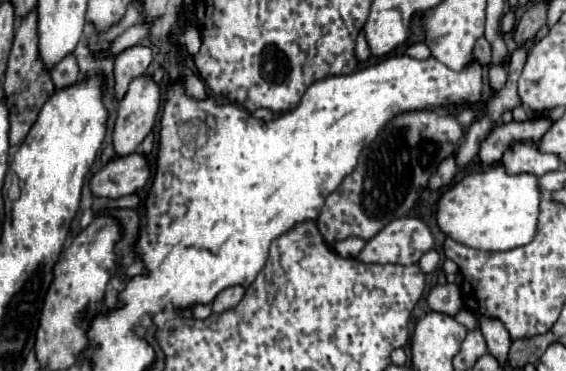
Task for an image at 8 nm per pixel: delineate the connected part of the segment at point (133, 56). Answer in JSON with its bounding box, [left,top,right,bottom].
[113,46,151,100]

